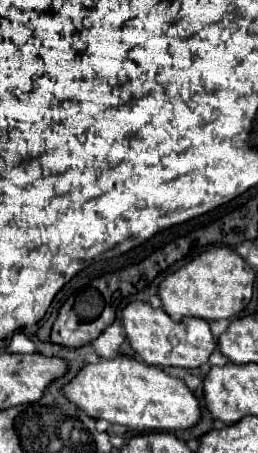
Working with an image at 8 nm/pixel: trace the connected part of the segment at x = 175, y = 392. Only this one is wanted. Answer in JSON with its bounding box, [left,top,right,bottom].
[63,356,201,432]

